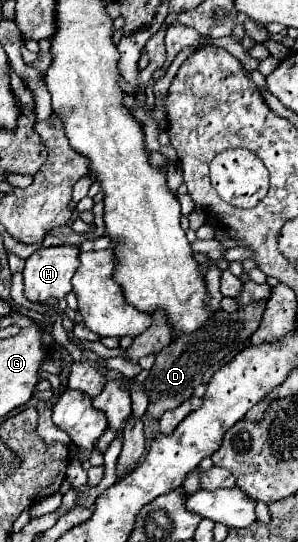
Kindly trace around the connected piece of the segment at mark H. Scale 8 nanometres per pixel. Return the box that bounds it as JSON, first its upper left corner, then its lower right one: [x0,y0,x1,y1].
[22,244,80,304]

